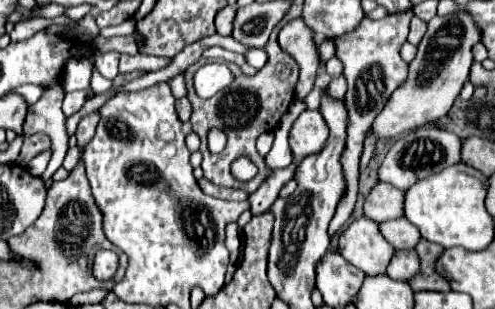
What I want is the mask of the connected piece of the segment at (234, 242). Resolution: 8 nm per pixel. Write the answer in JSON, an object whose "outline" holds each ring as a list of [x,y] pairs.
{"outline":[[[229,224],[227,228],[227,250],[231,254],[231,260],[229,260],[229,268],[227,268],[227,276],[225,276],[225,284],[229,284],[229,280],[233,278],[233,272],[237,270],[237,264],[239,264],[239,254],[241,254],[241,230],[237,224]]]}

